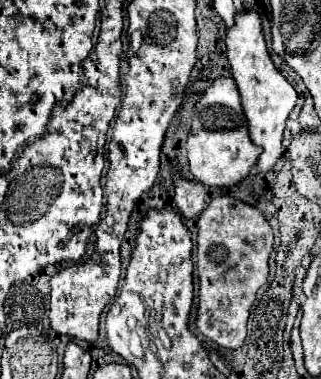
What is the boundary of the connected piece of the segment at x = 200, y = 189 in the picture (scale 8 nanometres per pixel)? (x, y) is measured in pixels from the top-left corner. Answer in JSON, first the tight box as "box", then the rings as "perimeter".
{"box":[174,178,206,218],"perimeter":[[[176,178],[174,190],[176,190],[176,206],[184,218],[196,218],[204,210],[204,198],[206,188],[200,182],[192,182],[194,178]]]}

